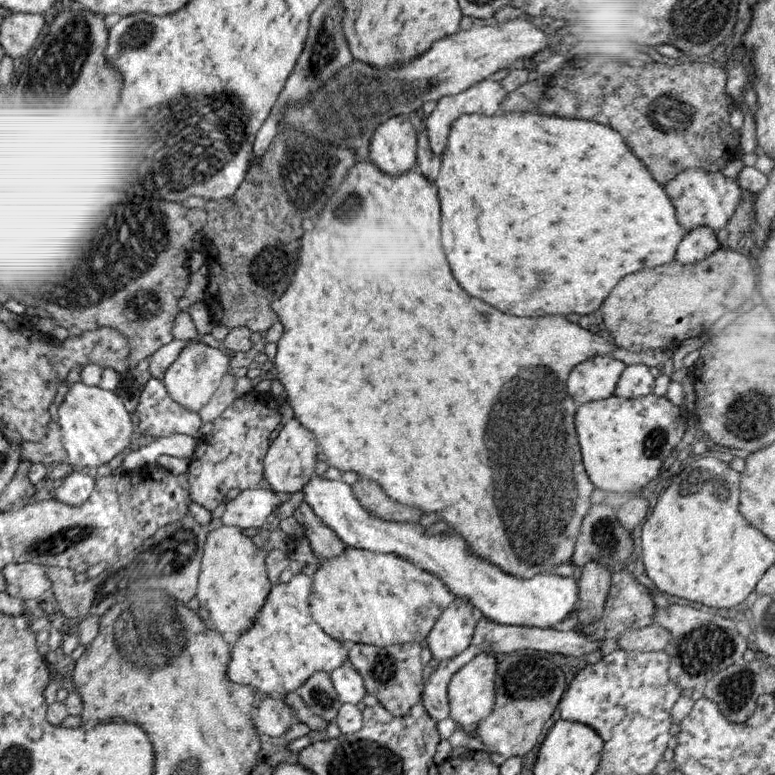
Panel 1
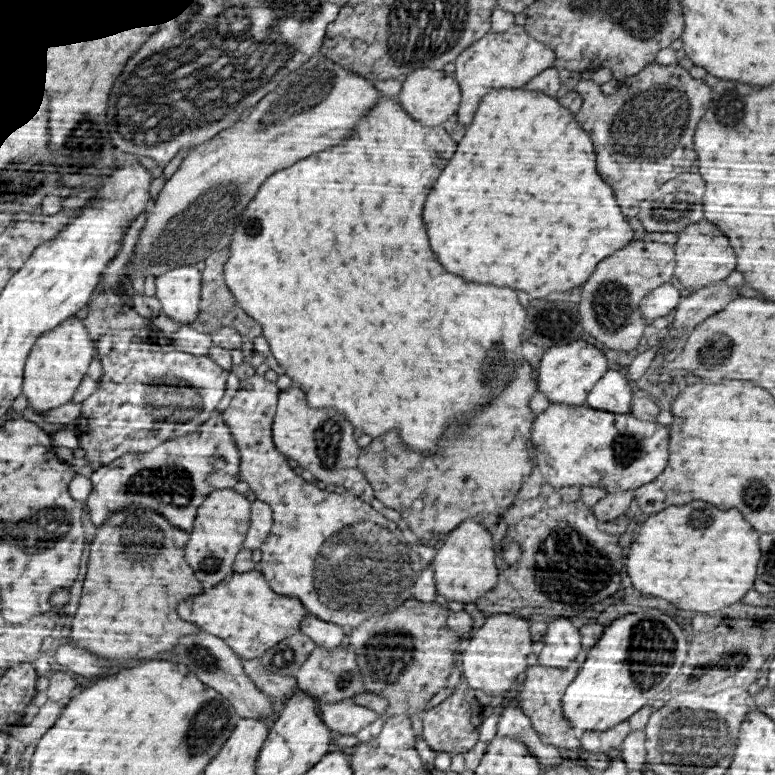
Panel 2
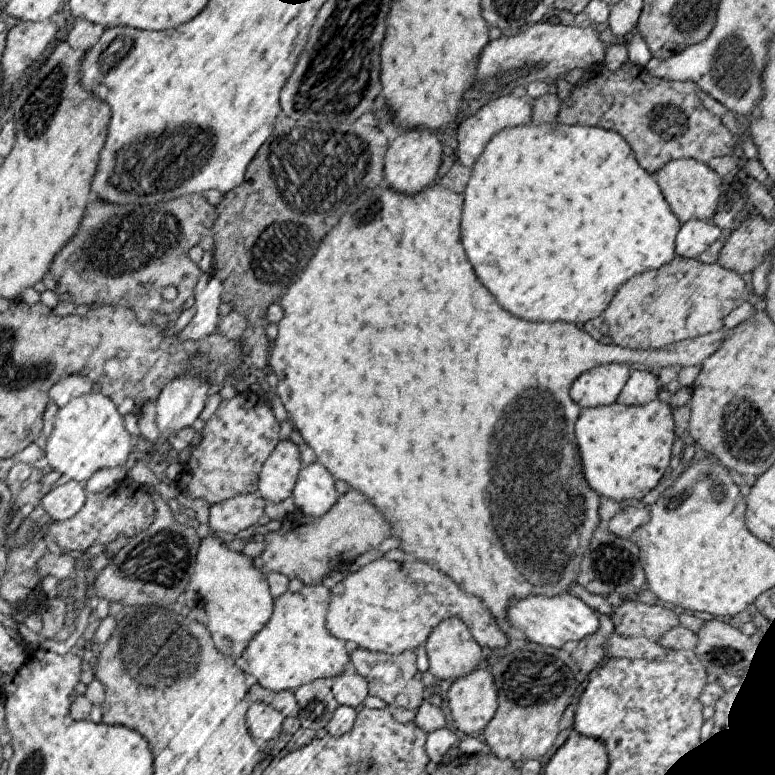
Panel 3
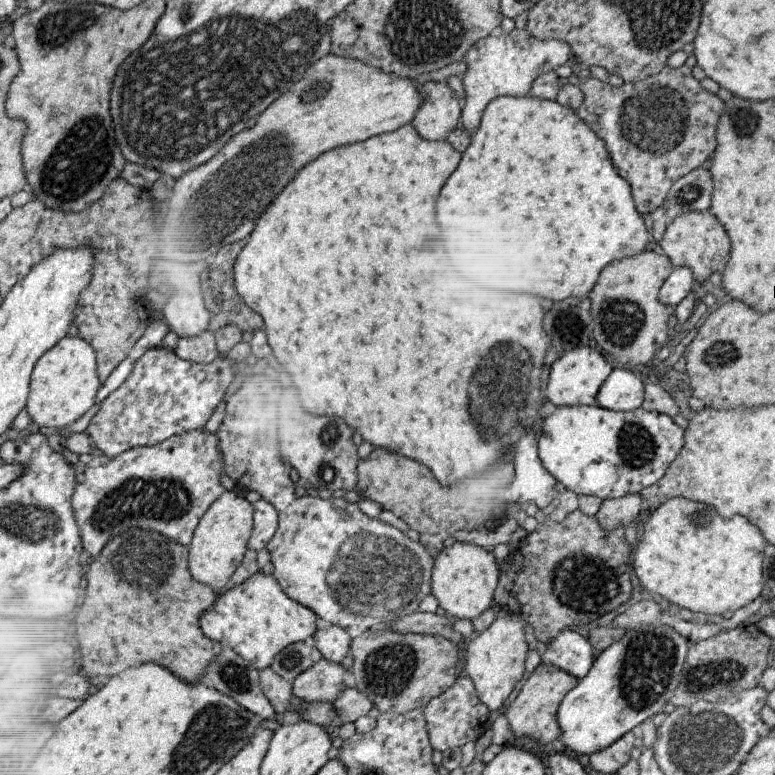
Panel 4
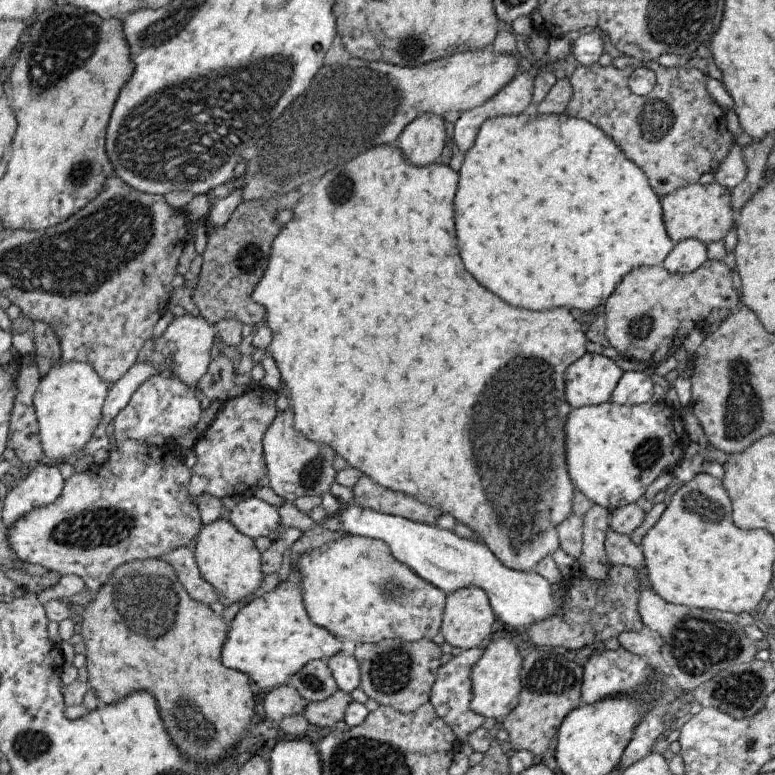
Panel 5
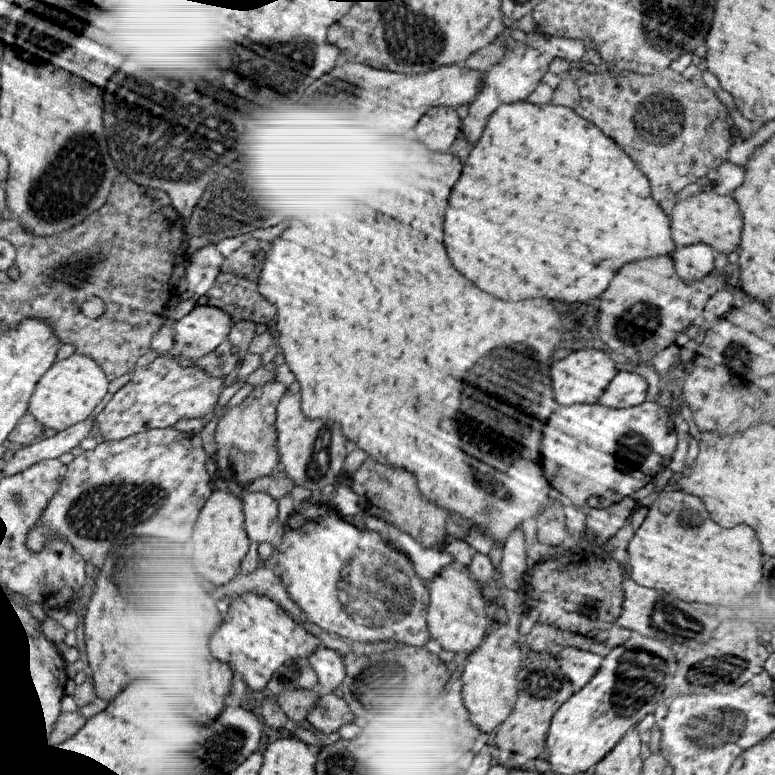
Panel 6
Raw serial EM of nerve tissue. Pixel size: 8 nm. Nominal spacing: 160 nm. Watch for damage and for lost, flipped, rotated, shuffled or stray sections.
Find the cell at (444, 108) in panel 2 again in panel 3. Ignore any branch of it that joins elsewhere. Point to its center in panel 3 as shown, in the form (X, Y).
(412, 161)

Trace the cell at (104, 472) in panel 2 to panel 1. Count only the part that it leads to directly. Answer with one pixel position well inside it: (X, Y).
(120, 514)

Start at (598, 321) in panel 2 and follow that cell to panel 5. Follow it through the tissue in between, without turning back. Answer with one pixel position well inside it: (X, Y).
(649, 311)

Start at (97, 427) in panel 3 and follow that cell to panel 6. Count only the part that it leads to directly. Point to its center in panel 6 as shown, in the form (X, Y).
(73, 387)

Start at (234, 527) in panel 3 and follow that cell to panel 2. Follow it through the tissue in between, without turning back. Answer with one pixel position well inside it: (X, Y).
(260, 520)

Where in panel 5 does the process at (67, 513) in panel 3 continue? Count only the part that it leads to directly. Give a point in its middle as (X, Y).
(40, 489)

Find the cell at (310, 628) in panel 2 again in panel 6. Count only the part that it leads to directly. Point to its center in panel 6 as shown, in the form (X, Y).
(329, 668)

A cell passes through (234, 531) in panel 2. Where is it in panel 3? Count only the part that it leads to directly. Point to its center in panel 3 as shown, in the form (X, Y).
(227, 594)

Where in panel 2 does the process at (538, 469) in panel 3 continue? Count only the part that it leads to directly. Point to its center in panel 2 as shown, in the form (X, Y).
(330, 257)

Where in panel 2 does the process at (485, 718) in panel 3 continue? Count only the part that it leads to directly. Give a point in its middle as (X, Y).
(494, 656)

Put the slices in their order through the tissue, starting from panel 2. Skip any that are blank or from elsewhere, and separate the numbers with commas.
2, 4, 6, 5, 1, 3

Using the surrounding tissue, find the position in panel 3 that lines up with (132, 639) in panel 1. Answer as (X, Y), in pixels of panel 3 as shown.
(136, 634)

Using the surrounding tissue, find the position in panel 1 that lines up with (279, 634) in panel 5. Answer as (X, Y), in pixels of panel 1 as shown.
(281, 635)

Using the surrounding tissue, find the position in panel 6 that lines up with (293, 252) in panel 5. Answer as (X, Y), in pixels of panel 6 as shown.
(306, 252)

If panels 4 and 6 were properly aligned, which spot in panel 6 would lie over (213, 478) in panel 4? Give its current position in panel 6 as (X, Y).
(213, 468)

